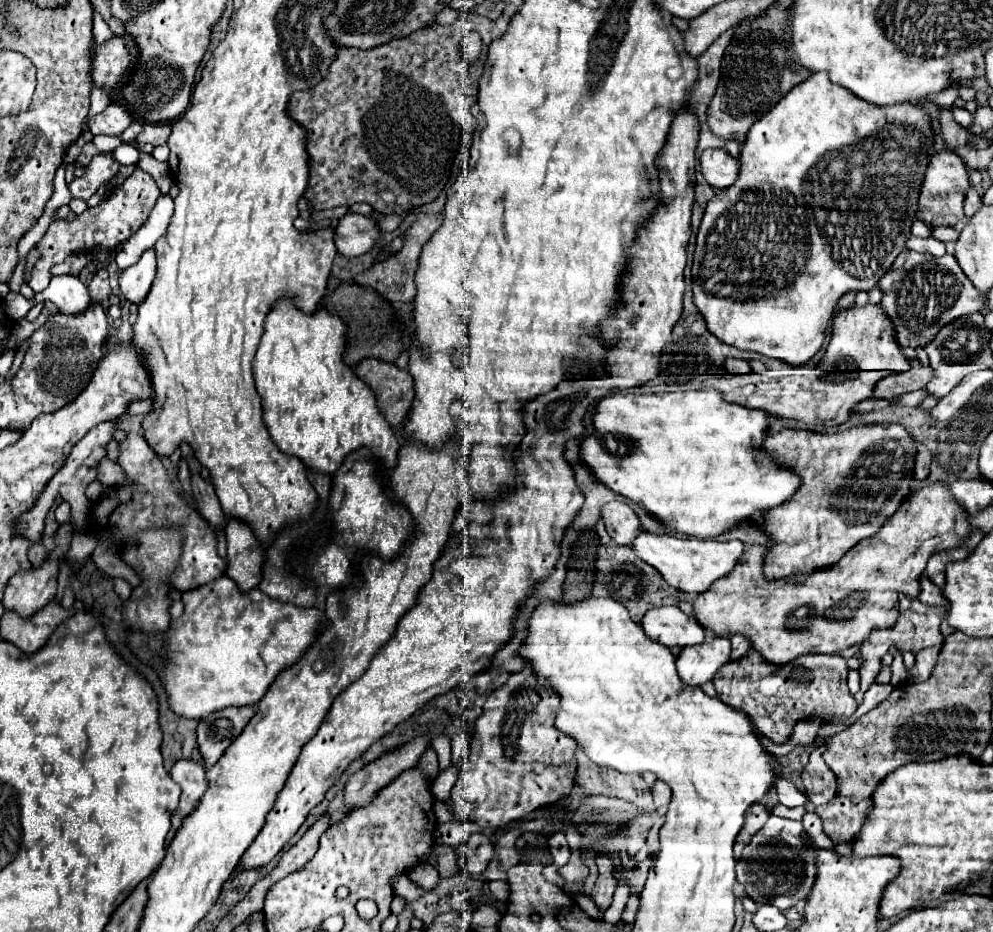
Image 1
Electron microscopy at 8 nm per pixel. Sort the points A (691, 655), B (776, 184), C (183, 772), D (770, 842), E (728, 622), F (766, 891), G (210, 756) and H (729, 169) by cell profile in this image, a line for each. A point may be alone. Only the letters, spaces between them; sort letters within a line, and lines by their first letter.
A
B
C
D F
E
G
H

